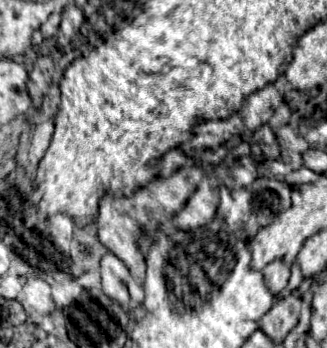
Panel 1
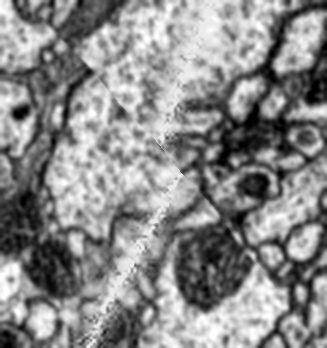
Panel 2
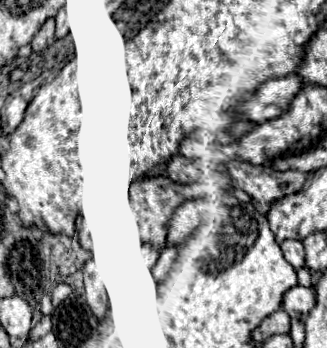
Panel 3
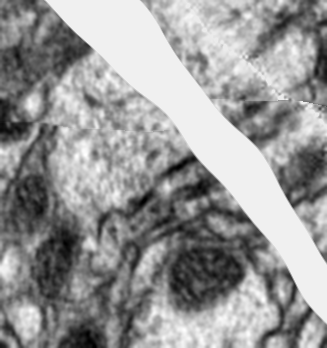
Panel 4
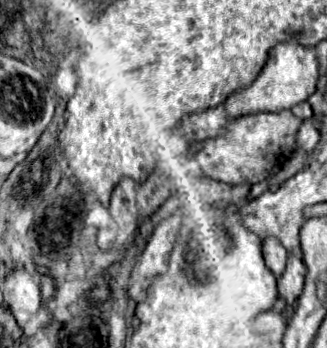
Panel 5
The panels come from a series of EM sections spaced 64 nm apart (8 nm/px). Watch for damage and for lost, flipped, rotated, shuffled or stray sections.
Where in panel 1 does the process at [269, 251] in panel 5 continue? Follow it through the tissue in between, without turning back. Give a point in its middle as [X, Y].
[276, 277]

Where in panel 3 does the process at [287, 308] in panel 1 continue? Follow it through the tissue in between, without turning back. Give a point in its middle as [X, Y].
[299, 300]

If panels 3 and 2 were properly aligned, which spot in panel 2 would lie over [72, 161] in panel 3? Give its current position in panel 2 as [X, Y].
[116, 157]

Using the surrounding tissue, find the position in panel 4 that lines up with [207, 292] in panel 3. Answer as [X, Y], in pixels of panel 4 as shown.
[193, 333]

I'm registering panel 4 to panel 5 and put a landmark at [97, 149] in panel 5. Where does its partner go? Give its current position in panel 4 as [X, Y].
[88, 177]

